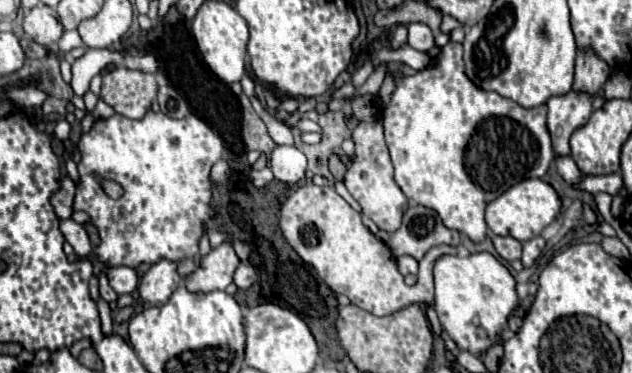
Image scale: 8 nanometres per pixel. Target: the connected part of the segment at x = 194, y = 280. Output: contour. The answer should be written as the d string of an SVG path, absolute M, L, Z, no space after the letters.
M222 242L198 262L198 268L194 268L192 274L184 276L184 286L188 288L188 292L224 290L228 284L232 284L232 276L238 264L240 260L234 248Z

